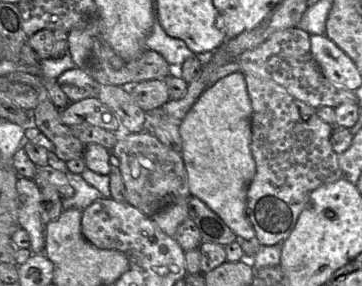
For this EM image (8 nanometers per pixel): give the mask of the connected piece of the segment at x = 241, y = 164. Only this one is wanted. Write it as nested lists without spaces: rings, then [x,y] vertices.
[[[236,71],[208,86],[181,120],[179,131],[190,194],[201,199],[237,236],[253,239],[256,232],[247,216],[247,190],[255,176],[256,163],[251,152],[252,105],[244,74]]]

